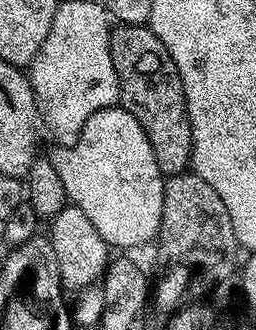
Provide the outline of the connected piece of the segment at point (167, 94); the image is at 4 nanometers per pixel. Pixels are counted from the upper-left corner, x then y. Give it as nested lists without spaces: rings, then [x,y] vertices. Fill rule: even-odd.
[[[120,23],[109,32],[108,38],[110,39],[110,59],[114,59],[114,71],[118,75],[119,104],[127,113],[134,115],[138,123],[142,123],[142,131],[146,131],[146,139],[150,139],[150,147],[154,147],[158,167],[165,178],[179,177],[192,164],[192,124],[188,118],[182,79],[178,75],[178,67],[170,51],[166,51],[162,39],[158,39],[158,35],[154,35],[154,31],[148,25]]]

